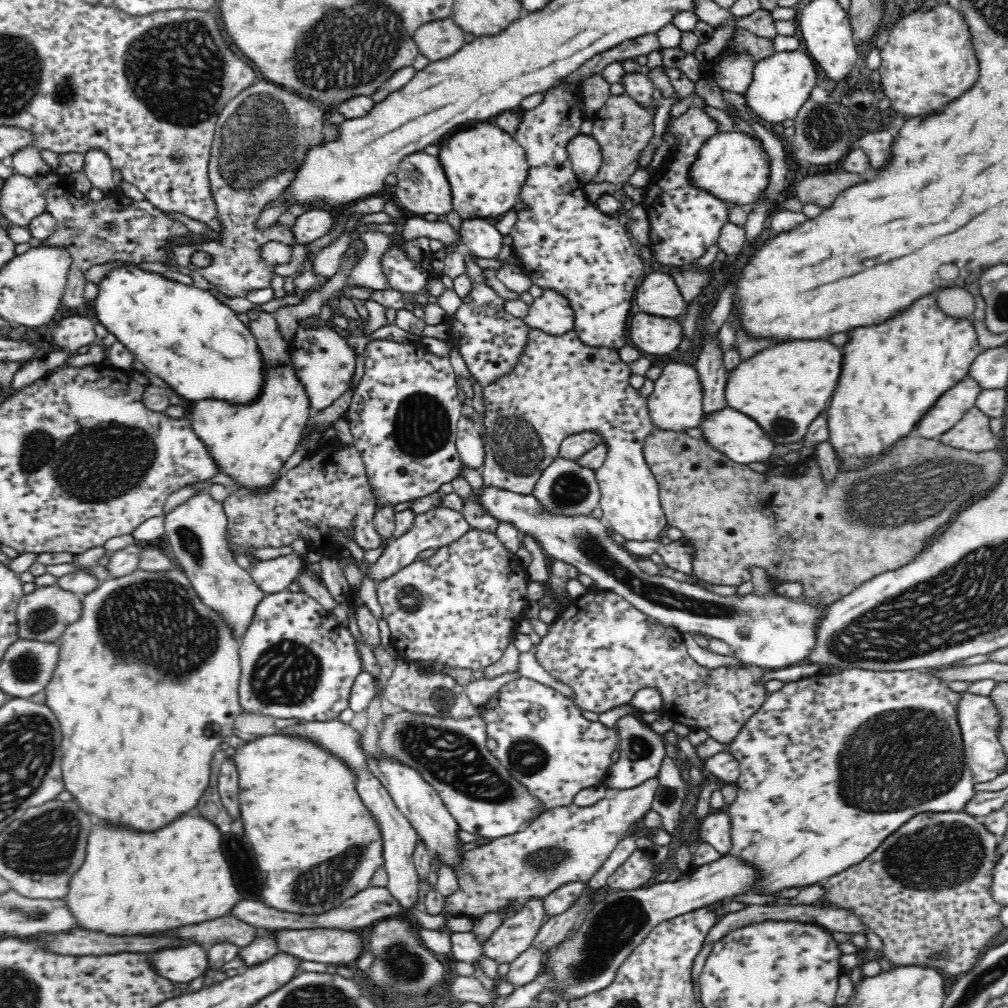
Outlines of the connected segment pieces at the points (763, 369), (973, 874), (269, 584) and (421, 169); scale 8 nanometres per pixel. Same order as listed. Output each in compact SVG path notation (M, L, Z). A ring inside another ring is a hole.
M824 340L784 342L744 360L727 378L727 406L754 418L775 446L804 438L812 420L830 402L842 370L842 352Z
M958 811L950 813L920 813L910 818L910 822L900 826L894 834L890 834L882 844L854 866L830 876L820 883L824 887L823 904L828 904L830 907L838 909L850 909L852 913L856 913L866 926L876 933L882 939L882 951L884 956L893 965L922 965L922 966L936 966L942 968L944 972L949 972L952 976L961 975L972 970L972 967L978 962L982 948L988 944L990 938L994 938L1003 928L999 914L1001 913L1000 906L990 894L989 888L992 886L993 868L998 862L996 860L996 849L998 848L998 837L986 830L984 824L976 821L975 817L969 815L967 812Z
M292 552L290 555L258 562L252 565L249 573L254 583L266 595L288 590L300 570L304 568L306 559L299 558Z
M424 151L409 154L400 161L395 174L398 184L394 196L396 196L396 203L403 209L430 218L441 218L453 210L450 184L436 156L430 156Z

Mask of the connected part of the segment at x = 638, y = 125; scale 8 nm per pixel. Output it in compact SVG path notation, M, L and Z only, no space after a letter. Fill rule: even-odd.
M626 93L611 95L606 105L591 117L593 121L592 137L598 141L602 149L602 162L596 177L590 184L603 183L611 187L611 184L623 186L628 183L630 177L638 170L638 156L648 146L648 142L654 136L654 117L657 108L645 108L630 98Z

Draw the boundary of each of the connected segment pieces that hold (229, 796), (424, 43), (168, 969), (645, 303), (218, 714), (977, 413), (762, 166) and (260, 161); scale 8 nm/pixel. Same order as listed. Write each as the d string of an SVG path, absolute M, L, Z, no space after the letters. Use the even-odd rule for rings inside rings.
M233 756L231 757L225 757L222 766L220 766L217 787L222 805L226 808L226 812L230 814L230 818L240 820L240 802L238 802L239 776Z
M451 17L419 26L413 39L419 48L419 54L432 62L454 56L467 44L462 28L458 27Z
M188 944L180 948L166 948L150 954L151 965L164 978L172 982L191 982L202 976L208 966L208 953L198 944Z
M648 273L635 294L641 312L654 317L678 319L687 306L671 273Z
M179 567L167 571L152 572L137 569L132 574L120 578L112 578L100 582L98 588L84 596L80 618L70 624L61 636L58 666L53 672L52 680L46 685L45 704L56 714L62 728L62 780L66 790L80 802L82 810L88 814L96 814L100 820L110 824L130 826L134 830L154 832L164 824L176 820L180 814L192 810L200 804L211 776L212 758L219 750L220 743L228 739L234 729L234 720L242 712L239 703L239 680L241 667L238 639L234 637L230 625L220 613L210 609L196 594L186 594L186 586L191 589L190 579Z
M974 406L950 430L941 434L940 440L948 446L972 452L992 450L1000 442L1000 436L990 431L989 420L990 417Z
M720 130L699 150L690 169L690 183L694 187L721 198L728 204L752 205L769 185L770 160L761 140L734 130Z
M258 82L246 88L238 98L231 98L230 103L222 110L215 124L214 138L210 148L209 180L211 183L212 197L218 209L218 221L222 223L220 238L209 241L196 242L191 245L176 245L170 247L173 263L182 266L185 271L194 271L206 278L217 290L228 298L244 296L246 291L260 290L270 287L274 283L274 267L262 257L260 248L270 240L280 241L287 245L295 244L295 236L288 224L276 224L265 229L257 229L256 222L262 208L266 208L270 202L279 200L280 195L294 182L298 170L301 169L306 153L316 145L321 145L324 140L322 128L324 109L306 102L304 98L290 94L282 90L280 86L274 86L272 82ZM194 252L206 252L211 258L209 266L199 268L192 263Z

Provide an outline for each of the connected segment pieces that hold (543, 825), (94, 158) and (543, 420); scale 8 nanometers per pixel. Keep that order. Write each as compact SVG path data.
M658 776L640 784L640 786L615 791L591 806L578 806L574 803L568 806L559 806L542 812L516 834L491 839L483 845L466 851L455 868L458 888L445 897L443 912L463 914L463 916L473 918L475 922L478 918L488 915L488 912L500 910L500 908L511 904L509 911L505 914L505 918L510 918L518 910L522 910L522 906L530 898L544 899L568 882L580 881L587 884L590 878L598 872L598 869L602 868L602 864L610 858L612 850L628 834L635 821L642 820L643 816L651 810L657 788Z
M92 149L85 154L83 169L95 190L105 194L116 189L113 182L114 167L110 163L110 157L102 149Z
M530 328L528 342L522 350L522 356L518 356L518 364L514 364L514 368L502 378L482 386L485 437L484 434L481 436L486 454L479 471L483 484L513 490L518 494L531 494L544 470L559 456L563 439L580 432L595 432L602 436L607 448L606 460L596 471L601 492L599 507L603 512L602 523L627 540L658 541L668 522L659 499L659 484L643 455L644 441L653 433L654 425L648 413L647 396L642 396L638 389L630 387L632 373L632 369L619 357L618 350L605 346L586 346L574 329L562 336L554 336Z

